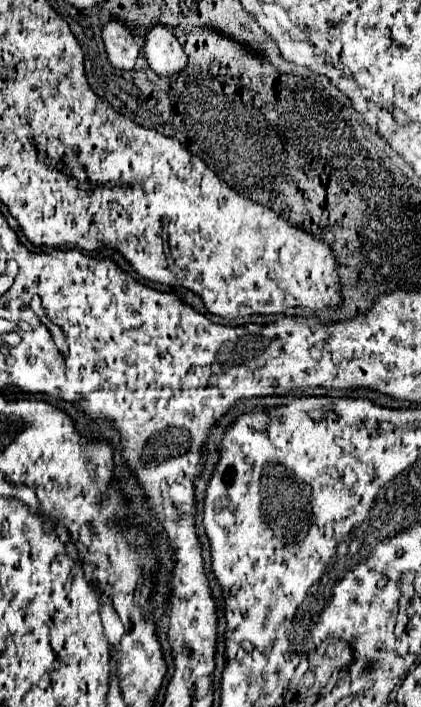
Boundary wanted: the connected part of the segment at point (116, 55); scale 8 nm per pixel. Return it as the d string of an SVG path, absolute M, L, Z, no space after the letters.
M108 21L102 29L102 41L112 67L122 71L134 71L140 55L140 45L124 23Z

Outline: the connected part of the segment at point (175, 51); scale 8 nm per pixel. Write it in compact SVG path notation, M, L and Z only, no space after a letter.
M154 27L144 39L144 55L150 69L160 77L174 77L186 69L188 57L178 39L166 27Z

